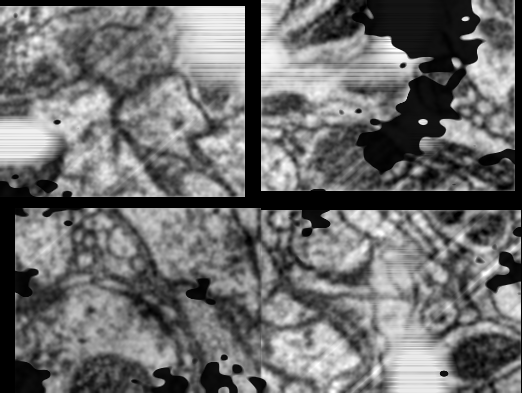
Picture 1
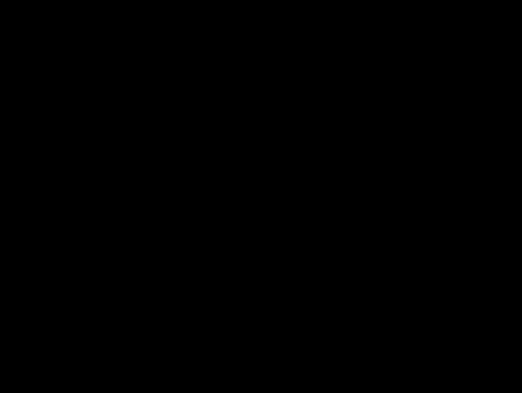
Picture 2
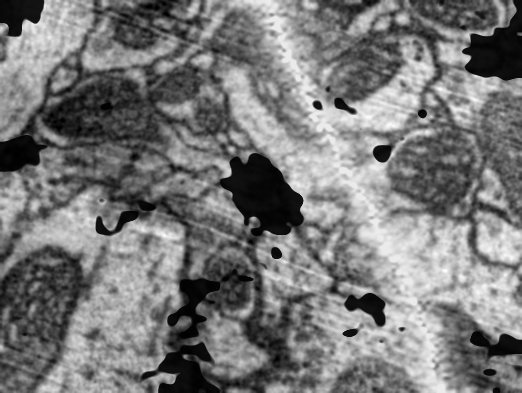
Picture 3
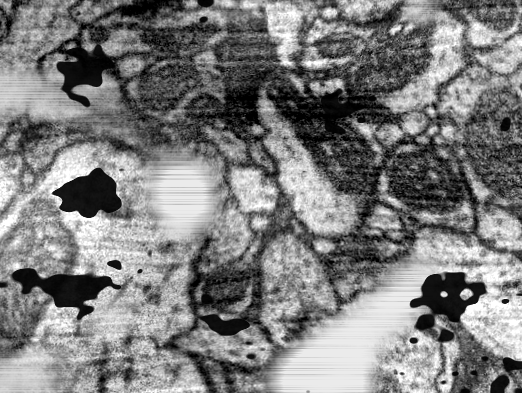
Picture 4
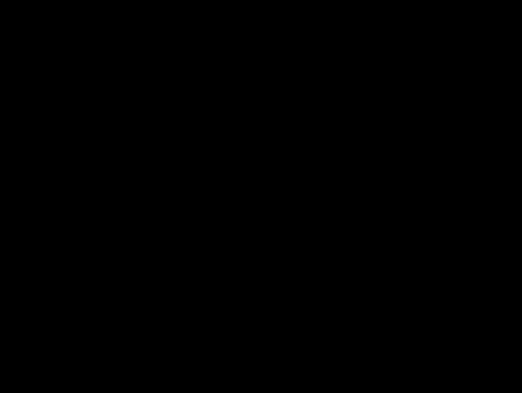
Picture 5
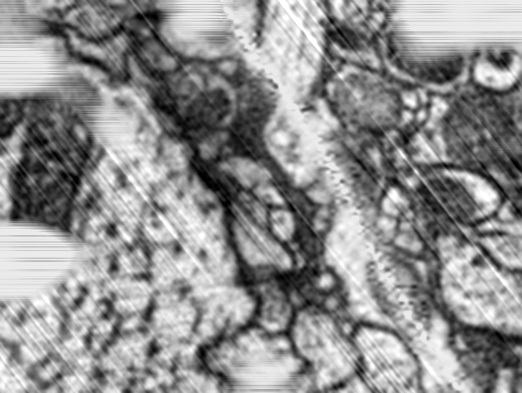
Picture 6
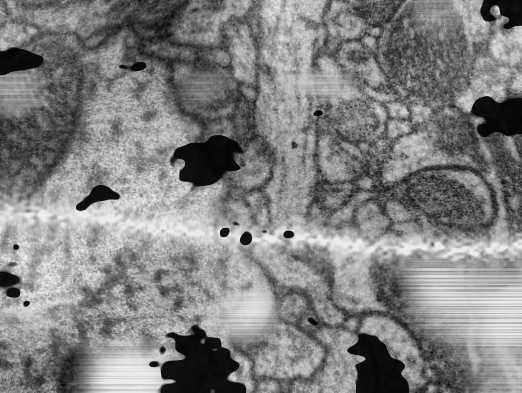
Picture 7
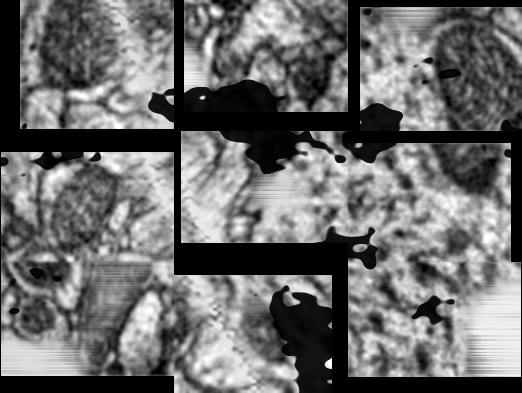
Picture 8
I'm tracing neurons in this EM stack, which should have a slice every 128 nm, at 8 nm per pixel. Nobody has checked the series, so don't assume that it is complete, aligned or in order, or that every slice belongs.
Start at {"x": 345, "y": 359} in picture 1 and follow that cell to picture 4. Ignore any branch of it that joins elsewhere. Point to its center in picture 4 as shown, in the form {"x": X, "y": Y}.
{"x": 404, "y": 73}

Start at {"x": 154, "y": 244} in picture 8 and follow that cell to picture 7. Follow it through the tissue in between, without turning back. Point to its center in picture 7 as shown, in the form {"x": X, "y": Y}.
{"x": 373, "y": 222}

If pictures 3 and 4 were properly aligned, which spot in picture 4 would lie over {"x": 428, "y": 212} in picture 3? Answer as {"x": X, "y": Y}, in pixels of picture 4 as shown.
{"x": 437, "y": 213}

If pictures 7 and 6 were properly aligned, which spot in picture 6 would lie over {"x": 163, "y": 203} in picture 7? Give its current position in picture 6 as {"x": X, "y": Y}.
{"x": 186, "y": 202}

